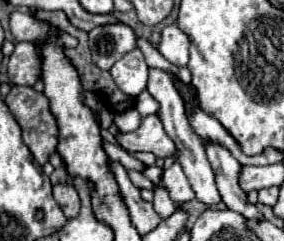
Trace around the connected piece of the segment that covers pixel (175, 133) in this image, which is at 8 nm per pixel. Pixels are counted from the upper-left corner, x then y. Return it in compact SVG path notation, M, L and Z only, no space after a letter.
M149 68L149 82L147 82L147 90L149 94L159 102L159 112L157 116L161 118L163 122L163 128L167 132L167 136L175 142L177 146L177 162L183 166L183 172L187 174L195 194L197 194L197 200L205 202L205 204L217 204L221 200L219 196L219 190L215 186L215 176L213 176L213 170L211 170L211 164L207 160L207 154L205 154L205 144L201 142L201 138L195 134L195 130L191 128L189 124L189 118L187 118L187 112L185 112L185 106L183 106L183 98L181 94L177 92L171 76L165 72L165 70L159 70L159 68Z

